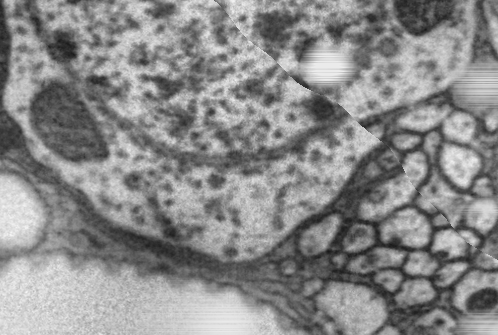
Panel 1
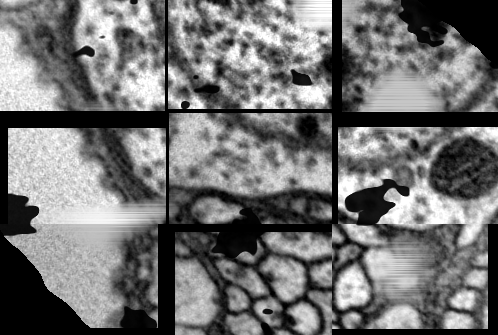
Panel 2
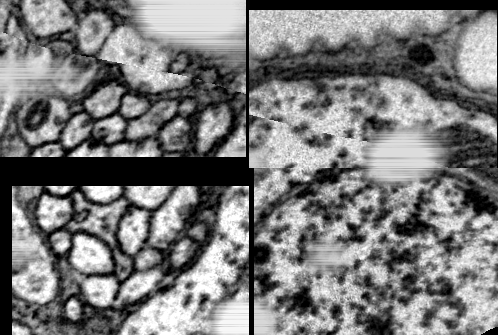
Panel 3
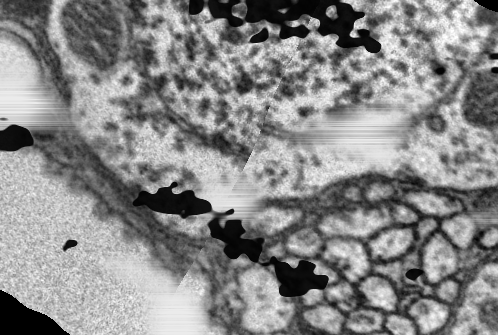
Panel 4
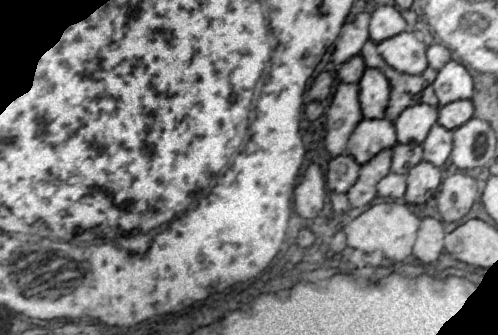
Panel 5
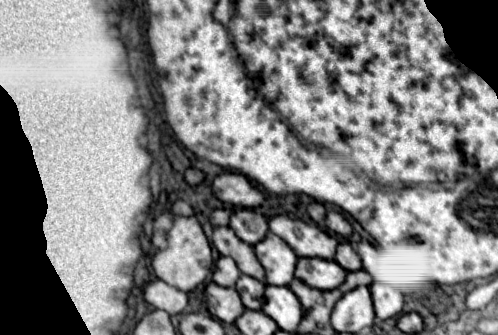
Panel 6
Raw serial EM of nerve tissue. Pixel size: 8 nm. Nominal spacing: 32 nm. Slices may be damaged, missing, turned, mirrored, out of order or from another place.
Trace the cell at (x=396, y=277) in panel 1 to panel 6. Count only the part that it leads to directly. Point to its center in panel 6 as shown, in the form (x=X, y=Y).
(x=226, y=274)

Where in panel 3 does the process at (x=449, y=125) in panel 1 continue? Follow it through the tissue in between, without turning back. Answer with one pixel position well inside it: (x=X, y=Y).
(x=97, y=290)

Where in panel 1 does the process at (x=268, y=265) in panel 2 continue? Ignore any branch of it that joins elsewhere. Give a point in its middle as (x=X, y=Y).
(x=411, y=228)

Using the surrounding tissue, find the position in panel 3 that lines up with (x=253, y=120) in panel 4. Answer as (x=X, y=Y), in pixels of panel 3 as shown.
(x=320, y=216)

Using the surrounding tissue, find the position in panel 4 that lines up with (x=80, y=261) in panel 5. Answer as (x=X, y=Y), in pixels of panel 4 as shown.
(x=115, y=58)

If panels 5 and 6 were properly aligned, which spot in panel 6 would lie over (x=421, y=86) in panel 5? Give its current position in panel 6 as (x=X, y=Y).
(x=317, y=321)

